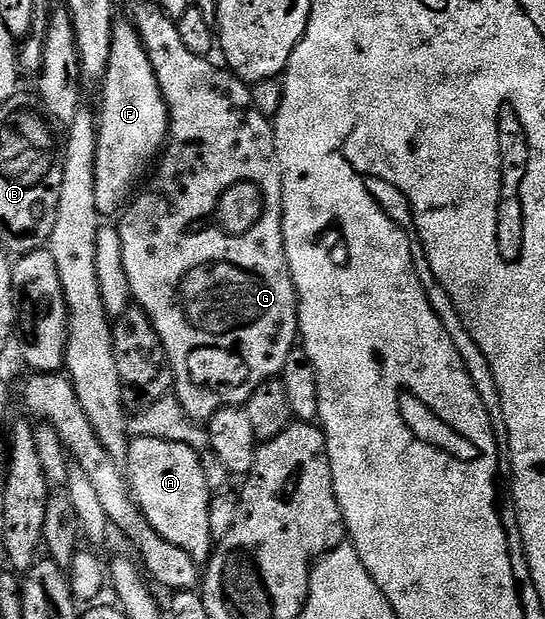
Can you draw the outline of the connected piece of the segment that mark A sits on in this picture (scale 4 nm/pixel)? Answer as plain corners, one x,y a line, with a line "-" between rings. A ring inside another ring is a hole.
131,438
124,471
128,476
134,499
138,502
144,517
148,517
152,529
156,529
156,533
160,533
160,537
164,537
164,541
168,541
176,549
184,549
184,553
188,553
188,557
195,559
199,565
205,564
211,558
216,541
208,525
212,492
208,489
208,481
204,481
201,454
193,451
188,445
180,445
176,441

